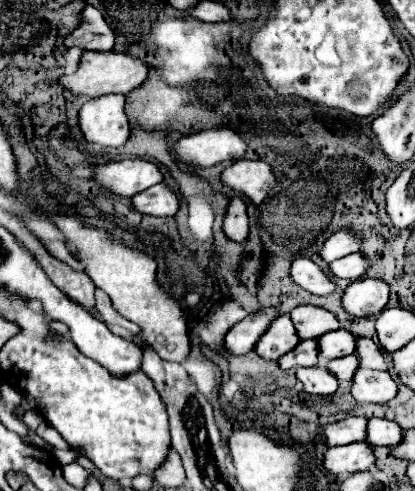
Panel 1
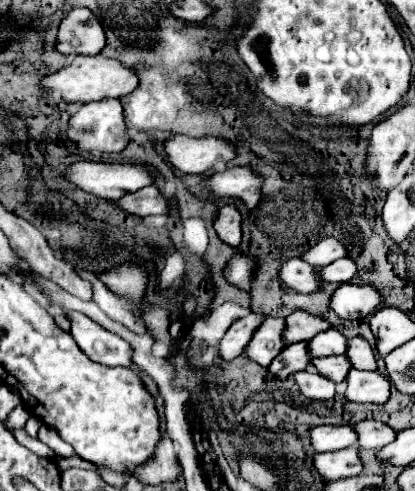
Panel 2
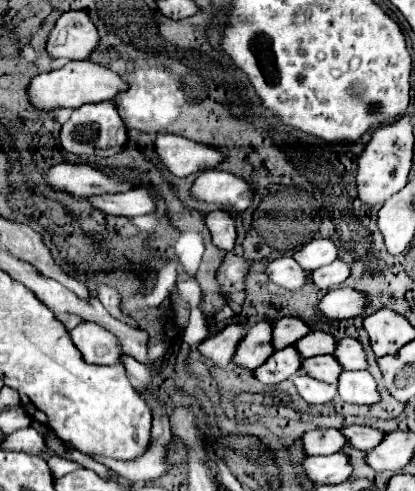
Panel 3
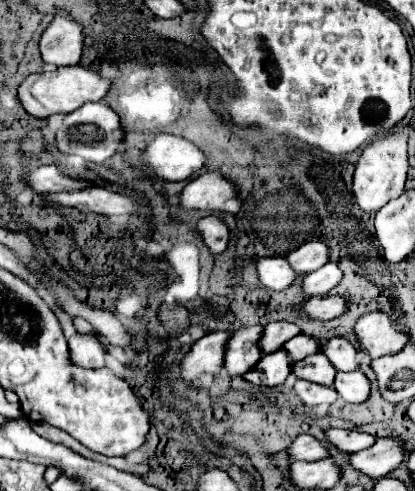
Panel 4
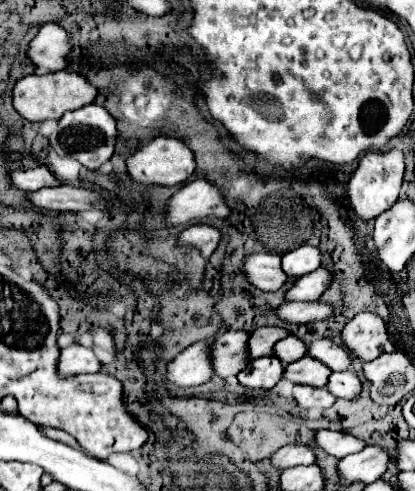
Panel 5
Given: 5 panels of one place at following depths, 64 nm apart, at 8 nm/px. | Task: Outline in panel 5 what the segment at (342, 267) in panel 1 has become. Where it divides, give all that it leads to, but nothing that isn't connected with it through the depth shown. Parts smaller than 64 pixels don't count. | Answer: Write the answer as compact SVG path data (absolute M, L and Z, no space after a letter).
M320 266L318 270L300 276L286 292L286 300L318 300L332 284L332 270Z

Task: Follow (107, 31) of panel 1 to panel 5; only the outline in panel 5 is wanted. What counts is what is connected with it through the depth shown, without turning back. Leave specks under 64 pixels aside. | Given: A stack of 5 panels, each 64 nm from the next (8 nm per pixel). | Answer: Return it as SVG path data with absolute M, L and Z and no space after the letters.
M48 22L30 42L28 58L36 64L36 68L48 72L64 70L70 64L70 54L72 54L70 38L72 34L64 26L56 22Z

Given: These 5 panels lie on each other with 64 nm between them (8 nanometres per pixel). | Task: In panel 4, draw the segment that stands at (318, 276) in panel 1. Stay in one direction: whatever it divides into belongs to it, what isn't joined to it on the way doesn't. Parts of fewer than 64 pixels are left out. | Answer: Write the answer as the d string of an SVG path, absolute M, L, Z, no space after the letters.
M286 256L260 258L256 262L256 270L258 270L262 286L266 286L270 290L286 290L296 280L296 272L292 272L292 268L288 268Z

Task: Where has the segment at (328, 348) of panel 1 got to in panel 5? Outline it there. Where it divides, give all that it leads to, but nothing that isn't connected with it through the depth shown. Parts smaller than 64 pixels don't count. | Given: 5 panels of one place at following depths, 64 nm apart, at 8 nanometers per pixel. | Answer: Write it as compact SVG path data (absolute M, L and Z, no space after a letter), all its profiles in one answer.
M288 336L284 340L280 340L274 348L274 356L280 358L280 362L286 366L290 362L296 362L300 358L304 358L304 348L308 348L306 342L302 342L298 336Z

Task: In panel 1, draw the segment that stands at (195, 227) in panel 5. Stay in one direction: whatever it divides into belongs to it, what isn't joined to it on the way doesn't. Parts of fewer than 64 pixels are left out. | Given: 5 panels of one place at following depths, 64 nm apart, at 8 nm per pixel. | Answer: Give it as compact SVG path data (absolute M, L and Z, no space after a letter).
M234 196L228 206L228 214L224 218L224 234L234 242L246 242L250 232L246 202L240 196Z

